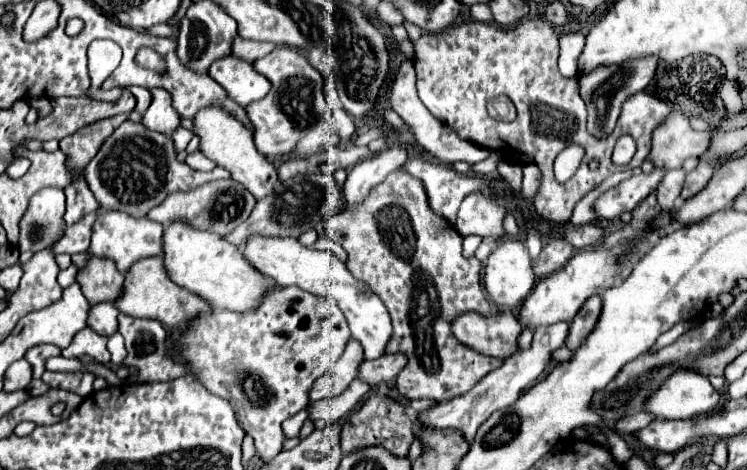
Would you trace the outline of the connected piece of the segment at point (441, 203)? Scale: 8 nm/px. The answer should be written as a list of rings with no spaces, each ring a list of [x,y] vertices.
[[[408,159],[404,163],[404,169],[422,179],[430,207],[436,211],[436,215],[444,217],[448,223],[456,223],[456,213],[460,209],[460,203],[468,194],[482,191],[485,187],[505,190],[508,186],[504,181],[497,179],[497,186],[482,186],[476,178],[458,175],[452,165],[448,163],[436,163],[436,161],[424,161],[424,159]]]

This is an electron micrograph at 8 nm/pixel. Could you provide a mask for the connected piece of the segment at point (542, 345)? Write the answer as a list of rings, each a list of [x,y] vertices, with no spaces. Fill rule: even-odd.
[[[552,323],[548,327],[538,327],[534,331],[534,339],[532,339],[532,345],[528,349],[522,349],[518,351],[516,355],[504,359],[504,365],[492,373],[488,373],[472,391],[452,399],[452,401],[446,401],[446,403],[438,403],[436,407],[428,409],[426,413],[420,413],[414,419],[414,423],[420,423],[421,426],[441,429],[441,428],[458,428],[462,431],[464,439],[468,439],[468,445],[474,441],[476,437],[476,431],[478,427],[498,409],[504,409],[504,407],[510,407],[524,391],[526,387],[532,387],[540,375],[550,367],[550,361],[552,361],[552,351],[560,349],[564,343],[566,343],[566,337],[568,337],[568,327],[570,323]]]

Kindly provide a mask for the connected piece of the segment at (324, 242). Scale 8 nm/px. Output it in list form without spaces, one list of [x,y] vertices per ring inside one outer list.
[[[320,237],[316,243],[314,243],[314,247],[316,249],[324,249],[324,251],[332,251],[336,257],[340,257],[342,261],[346,261],[346,251],[338,245],[338,243],[334,243],[330,237]]]

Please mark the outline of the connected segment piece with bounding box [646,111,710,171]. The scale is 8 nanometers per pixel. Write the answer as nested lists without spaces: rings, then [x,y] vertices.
[[[672,111],[668,119],[656,131],[652,131],[652,149],[648,161],[664,171],[680,169],[688,157],[700,157],[708,149],[710,133],[694,131],[688,125],[688,117],[680,111]]]

